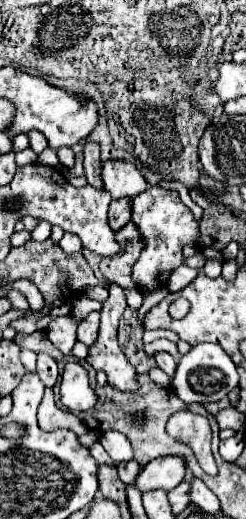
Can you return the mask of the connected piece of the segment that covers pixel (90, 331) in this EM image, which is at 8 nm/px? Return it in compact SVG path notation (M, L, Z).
M91 312L87 314L85 322L79 324L79 330L77 330L77 340L83 342L83 344L93 344L93 340L97 338L97 328L99 328L99 312Z

